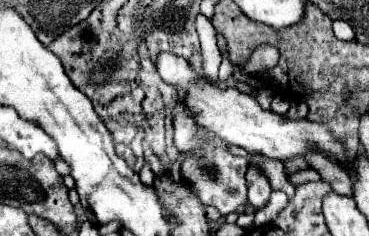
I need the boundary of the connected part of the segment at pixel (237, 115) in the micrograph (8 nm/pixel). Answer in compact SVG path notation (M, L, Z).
M160 52L154 66L166 84L184 88L182 100L184 100L184 106L188 108L188 112L192 116L196 116L196 124L200 124L200 128L208 128L224 142L240 146L248 152L264 154L272 160L286 160L292 156L302 156L310 148L312 150L320 148L320 150L332 154L338 162L346 162L342 142L334 140L332 134L324 126L312 124L308 120L290 120L272 110L264 110L264 108L260 108L260 104L256 102L254 96L242 94L236 88L222 88L222 86L216 86L216 84L204 80L202 76L196 74L192 64L188 60L184 60L182 56Z

